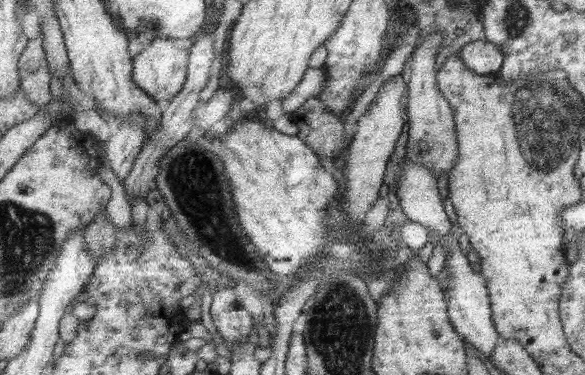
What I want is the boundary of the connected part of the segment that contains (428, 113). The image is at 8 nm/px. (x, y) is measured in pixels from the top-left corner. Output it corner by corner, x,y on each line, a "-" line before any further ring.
441,33
426,35
426,38
418,44
406,64
405,74
408,88
408,102
406,103
406,125
408,125
408,142
406,144
406,156
415,164
424,164
433,171
435,176
441,173
448,175
452,164
458,158
456,143
456,131
451,109
448,102
440,94
436,84
436,55
441,51

